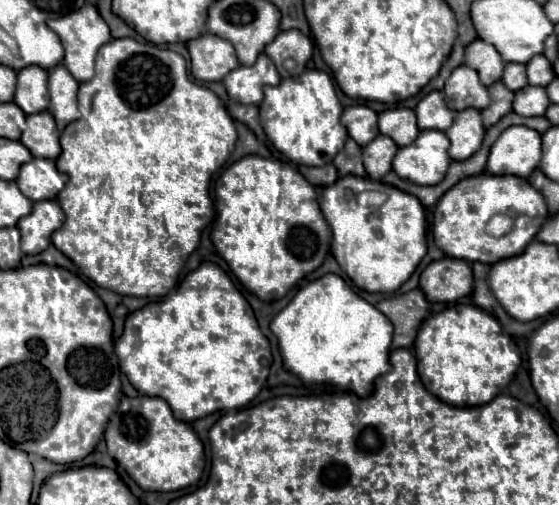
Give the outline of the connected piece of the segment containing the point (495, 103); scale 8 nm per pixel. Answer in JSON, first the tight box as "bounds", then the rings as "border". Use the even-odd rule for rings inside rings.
{"bounds":[482,82,514,128],"border":[[[502,82],[492,84],[488,88],[490,94],[490,106],[482,110],[482,120],[484,120],[484,128],[494,126],[502,116],[506,116],[508,112],[512,112],[512,100],[514,100],[514,92],[510,92]]]}

